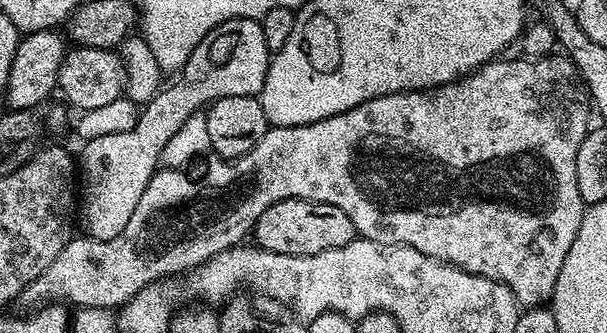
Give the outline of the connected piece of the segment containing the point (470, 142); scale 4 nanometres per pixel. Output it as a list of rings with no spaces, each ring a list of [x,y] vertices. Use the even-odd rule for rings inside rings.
[[[553,53],[547,59],[526,59],[515,57],[500,57],[495,61],[478,68],[472,74],[463,76],[455,83],[447,83],[435,89],[427,91],[403,91],[397,95],[383,95],[377,99],[366,101],[354,109],[350,109],[341,115],[335,115],[329,119],[323,119],[310,125],[298,125],[297,127],[274,127],[269,126],[267,133],[258,141],[254,149],[250,149],[242,157],[234,161],[223,159],[222,156],[212,153],[207,156],[208,163],[200,161],[195,164],[196,180],[192,180],[187,170],[184,169],[160,169],[157,170],[141,200],[130,214],[126,227],[112,240],[96,240],[89,237],[73,237],[54,257],[50,269],[35,279],[28,288],[20,294],[19,302],[29,303],[30,308],[36,309],[41,305],[51,304],[53,301],[63,301],[73,308],[83,309],[86,307],[99,307],[101,309],[119,309],[139,293],[146,285],[167,280],[168,275],[176,275],[179,271],[191,272],[193,269],[205,263],[210,257],[222,253],[226,249],[243,244],[244,239],[253,234],[258,217],[270,205],[287,199],[305,199],[311,203],[325,203],[334,205],[334,209],[342,209],[350,221],[354,221],[357,236],[361,239],[369,239],[377,245],[389,247],[409,247],[418,253],[422,253],[430,259],[436,259],[439,263],[447,263],[450,267],[456,267],[459,271],[465,271],[471,275],[481,275],[492,279],[496,283],[505,283],[512,290],[512,296],[516,298],[521,308],[545,306],[551,300],[554,293],[554,285],[558,281],[558,273],[562,273],[562,261],[566,261],[566,253],[570,253],[570,245],[574,245],[574,237],[578,233],[578,225],[582,225],[584,216],[584,203],[578,189],[577,160],[579,145],[590,130],[588,123],[588,111],[590,115],[590,100],[588,89],[580,80],[580,74],[572,60],[563,53]]]

